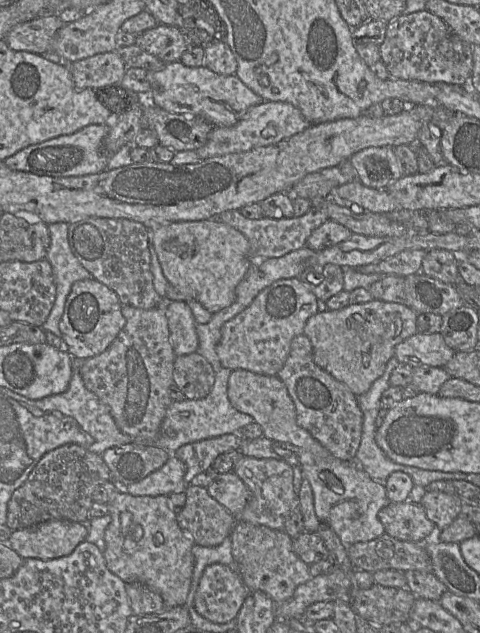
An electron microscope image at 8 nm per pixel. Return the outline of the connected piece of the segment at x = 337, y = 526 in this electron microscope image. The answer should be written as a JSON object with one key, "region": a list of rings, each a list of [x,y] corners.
{"region":[[[233,370],[228,382],[228,399],[239,412],[249,414],[263,430],[263,436],[297,447],[300,457],[302,477],[305,477],[312,489],[315,514],[321,523],[327,524],[340,538],[344,545],[373,540],[385,529],[378,519],[379,510],[388,502],[386,488],[372,479],[355,461],[342,461],[334,457],[307,430],[297,424],[296,410],[285,384],[277,376],[257,374],[249,370]]]}

